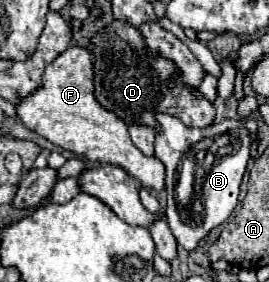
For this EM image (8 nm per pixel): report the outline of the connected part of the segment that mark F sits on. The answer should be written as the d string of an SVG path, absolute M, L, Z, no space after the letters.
M72 43L60 57L56 57L44 71L42 85L28 97L16 103L16 117L30 131L46 137L50 143L88 157L88 161L114 163L126 169L146 189L164 191L166 169L158 157L148 157L132 145L128 125L116 113L104 109L94 97L92 85L92 53L88 47Z

